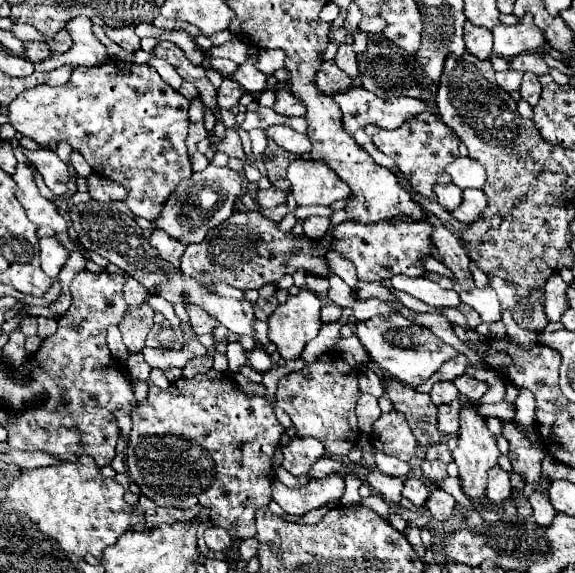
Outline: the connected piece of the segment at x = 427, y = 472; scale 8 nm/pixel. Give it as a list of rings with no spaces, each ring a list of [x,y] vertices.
[[[424,461],[422,463],[422,473],[424,473],[424,477],[428,477],[432,481],[442,481],[442,479],[448,477],[446,465],[442,461]]]

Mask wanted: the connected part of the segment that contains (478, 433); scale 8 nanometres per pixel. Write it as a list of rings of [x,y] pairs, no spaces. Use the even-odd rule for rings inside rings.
[[[462,399],[464,403],[468,403],[468,407],[464,407],[460,411],[460,431],[458,431],[458,447],[454,451],[454,463],[460,469],[460,479],[462,479],[462,491],[474,499],[484,495],[484,487],[488,481],[488,469],[492,469],[498,463],[500,451],[496,447],[496,437],[488,431],[486,427],[486,417],[478,415],[476,405],[468,399]]]

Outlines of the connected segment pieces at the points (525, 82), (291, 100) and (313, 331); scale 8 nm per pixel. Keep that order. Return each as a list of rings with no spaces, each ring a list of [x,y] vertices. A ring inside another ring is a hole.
[[[524,73],[524,79],[522,79],[522,85],[520,85],[520,93],[522,93],[522,99],[528,101],[532,107],[538,103],[540,99],[540,83],[538,83],[538,77],[532,75],[532,73]],[[536,99],[536,101],[534,101]]]
[[[280,87],[276,91],[276,103],[272,105],[272,109],[286,117],[304,117],[306,115],[304,105],[300,101],[296,101],[296,97],[288,91],[288,87]]]
[[[300,289],[298,295],[290,295],[286,303],[278,305],[276,311],[268,315],[268,339],[276,345],[276,351],[286,361],[300,359],[302,349],[306,347],[308,341],[312,341],[318,335],[320,327],[322,327],[320,299],[308,289]]]

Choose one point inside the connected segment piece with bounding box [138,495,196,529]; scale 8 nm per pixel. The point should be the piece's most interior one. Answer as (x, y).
(153, 515)

